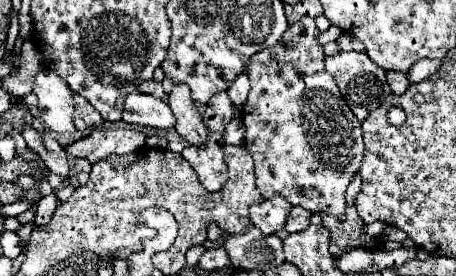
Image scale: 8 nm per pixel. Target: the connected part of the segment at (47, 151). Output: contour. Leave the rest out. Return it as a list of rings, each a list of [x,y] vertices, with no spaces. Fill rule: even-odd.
[[[22,126],[22,138],[26,140],[26,144],[40,154],[40,158],[44,160],[46,168],[54,174],[60,176],[70,176],[70,164],[66,158],[64,148],[52,138],[50,132],[38,132],[32,126]]]

